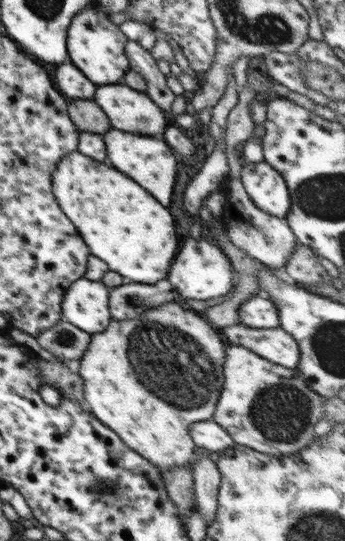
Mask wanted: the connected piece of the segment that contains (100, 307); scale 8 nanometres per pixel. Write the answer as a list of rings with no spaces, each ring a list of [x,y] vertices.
[[[77,279],[64,294],[63,319],[90,335],[104,331],[113,319],[108,307],[110,292],[101,281]]]

